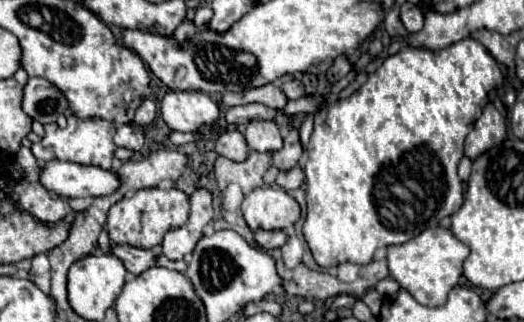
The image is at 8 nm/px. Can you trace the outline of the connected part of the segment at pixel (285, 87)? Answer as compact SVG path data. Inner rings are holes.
M292 79L292 81L286 81L286 83L278 83L278 87L282 89L282 93L286 95L288 101L294 101L294 99L300 99L300 97L306 95L304 93L304 85L298 79Z

